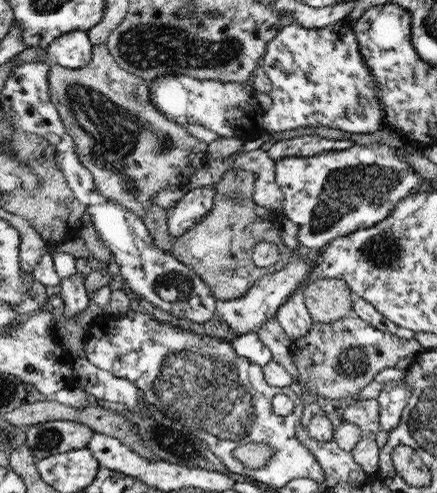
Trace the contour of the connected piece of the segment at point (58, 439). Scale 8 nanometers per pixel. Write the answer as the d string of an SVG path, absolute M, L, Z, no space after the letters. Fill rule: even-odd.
M47 421L27 428L29 445L40 459L89 446L93 433L86 424L73 421Z

